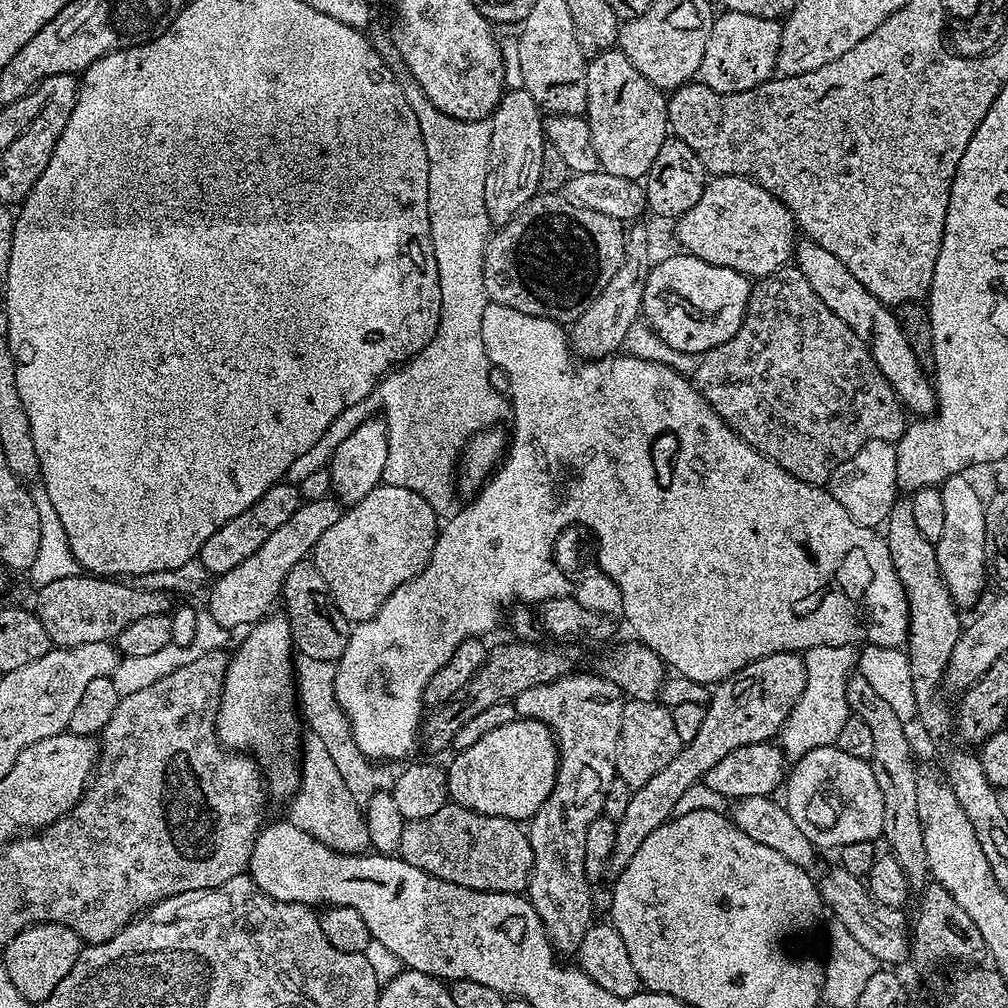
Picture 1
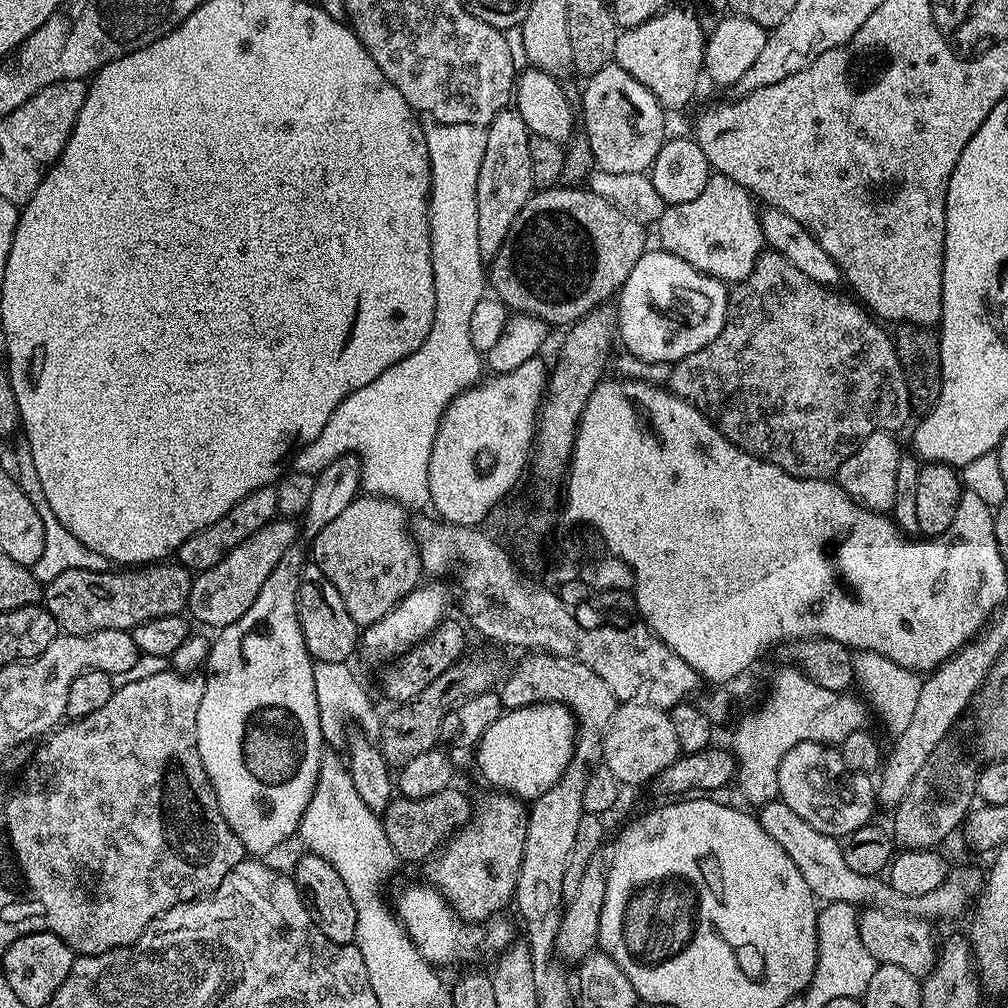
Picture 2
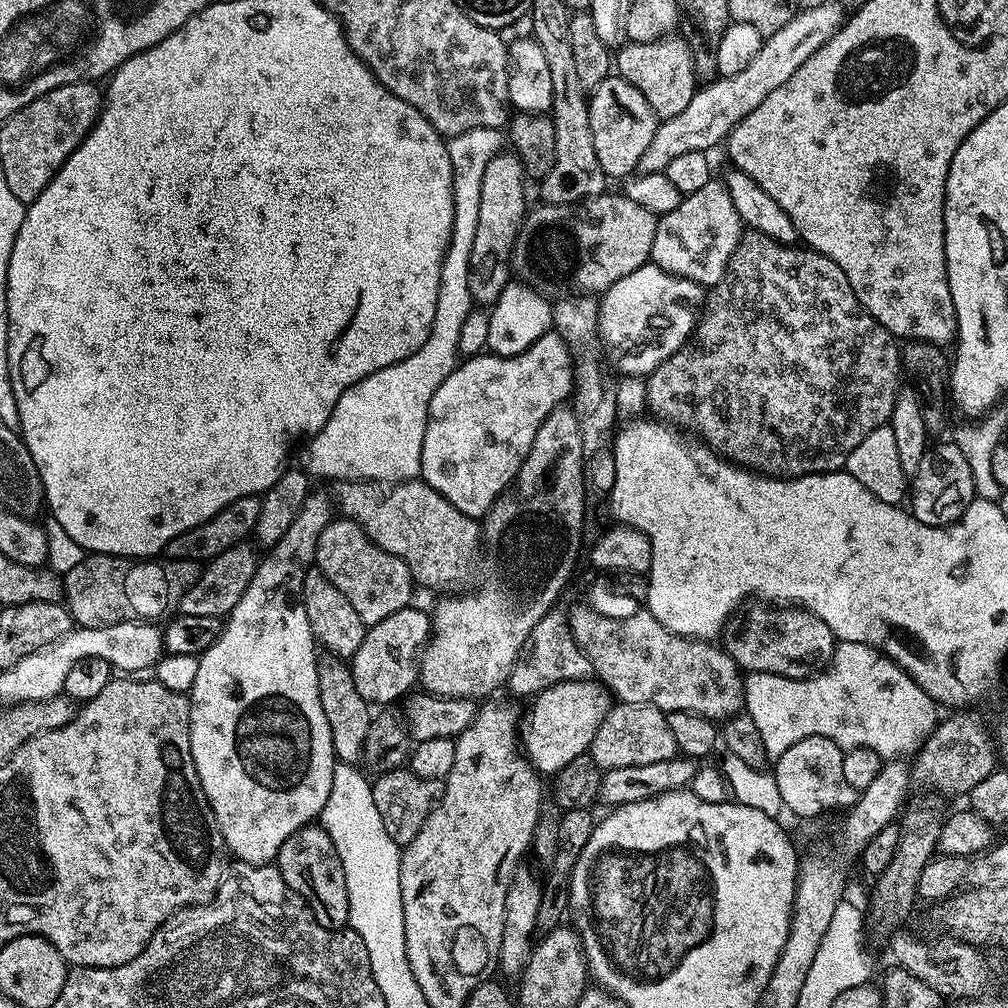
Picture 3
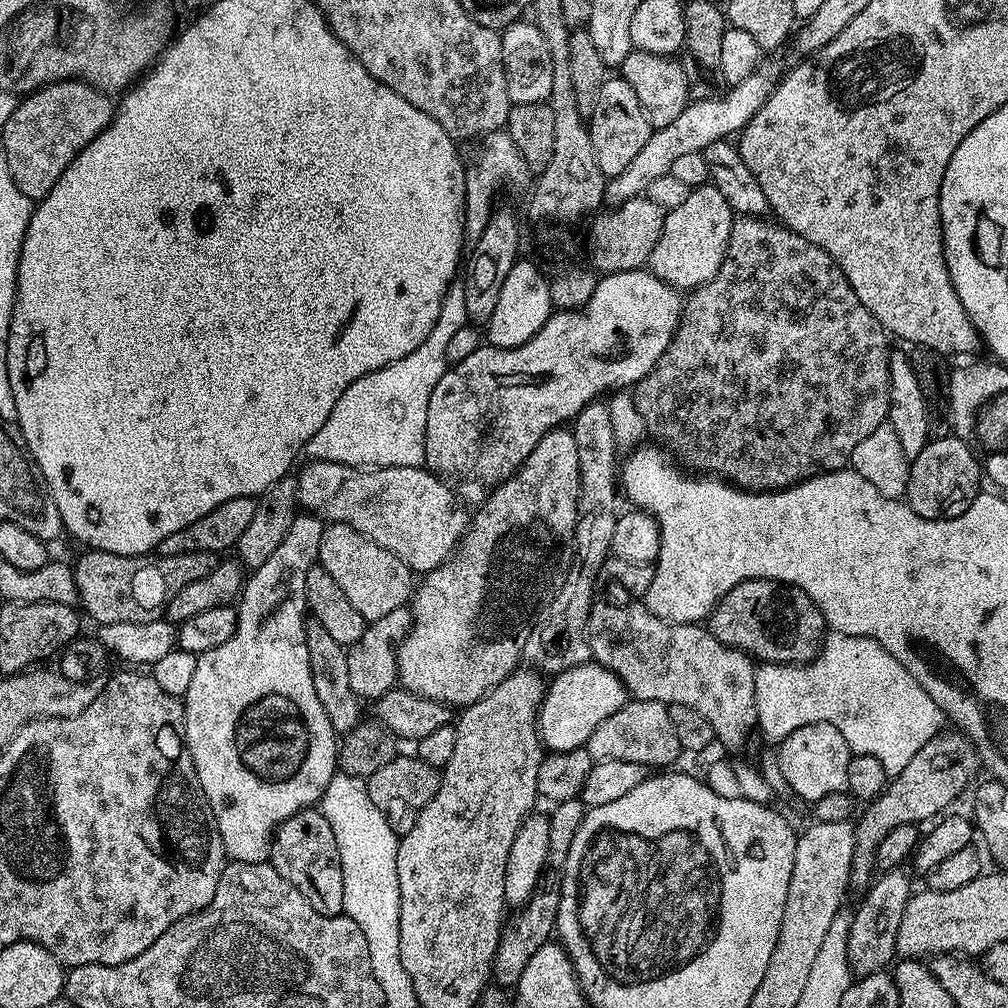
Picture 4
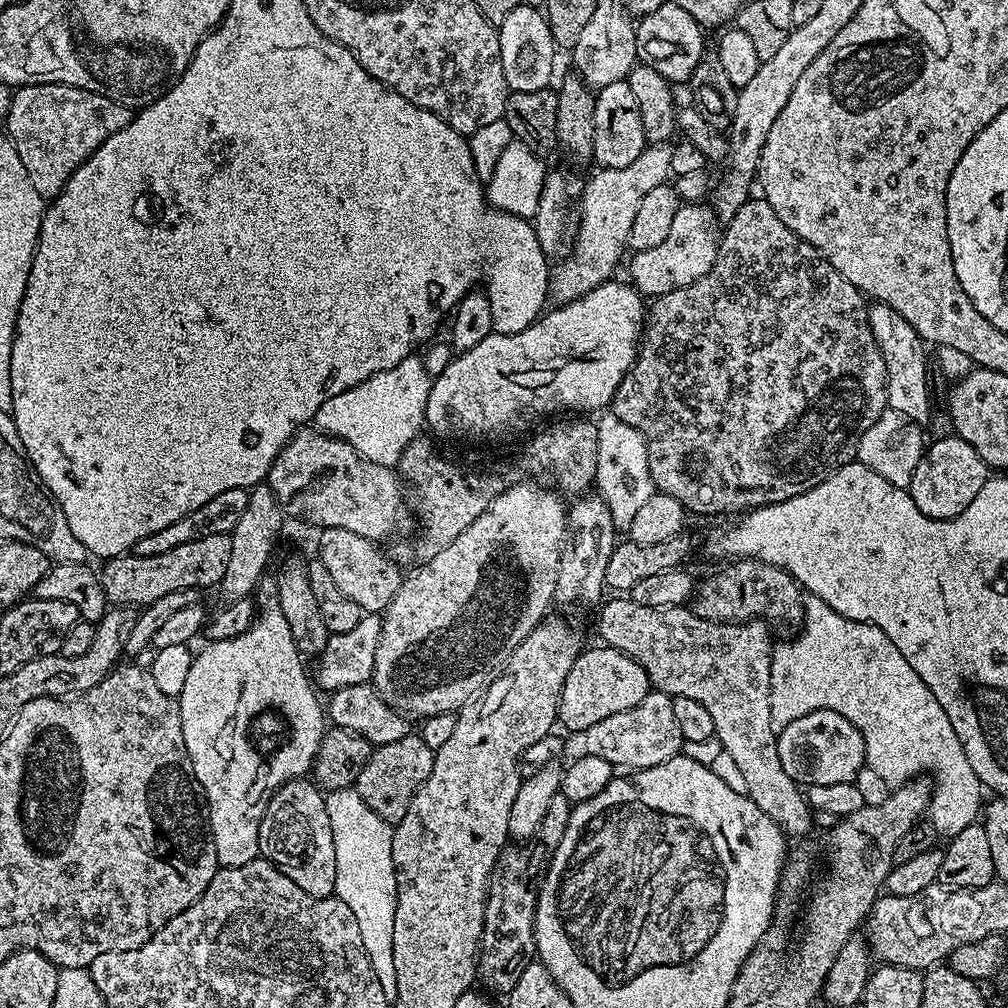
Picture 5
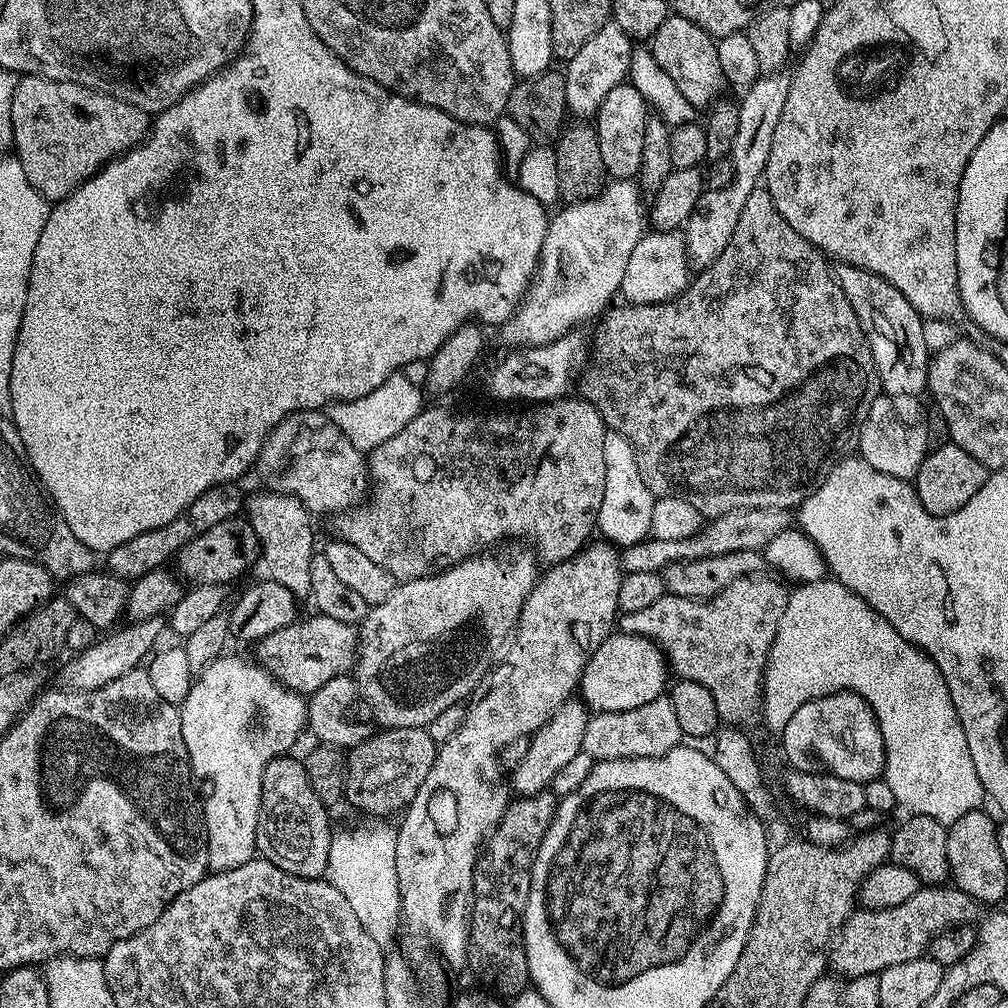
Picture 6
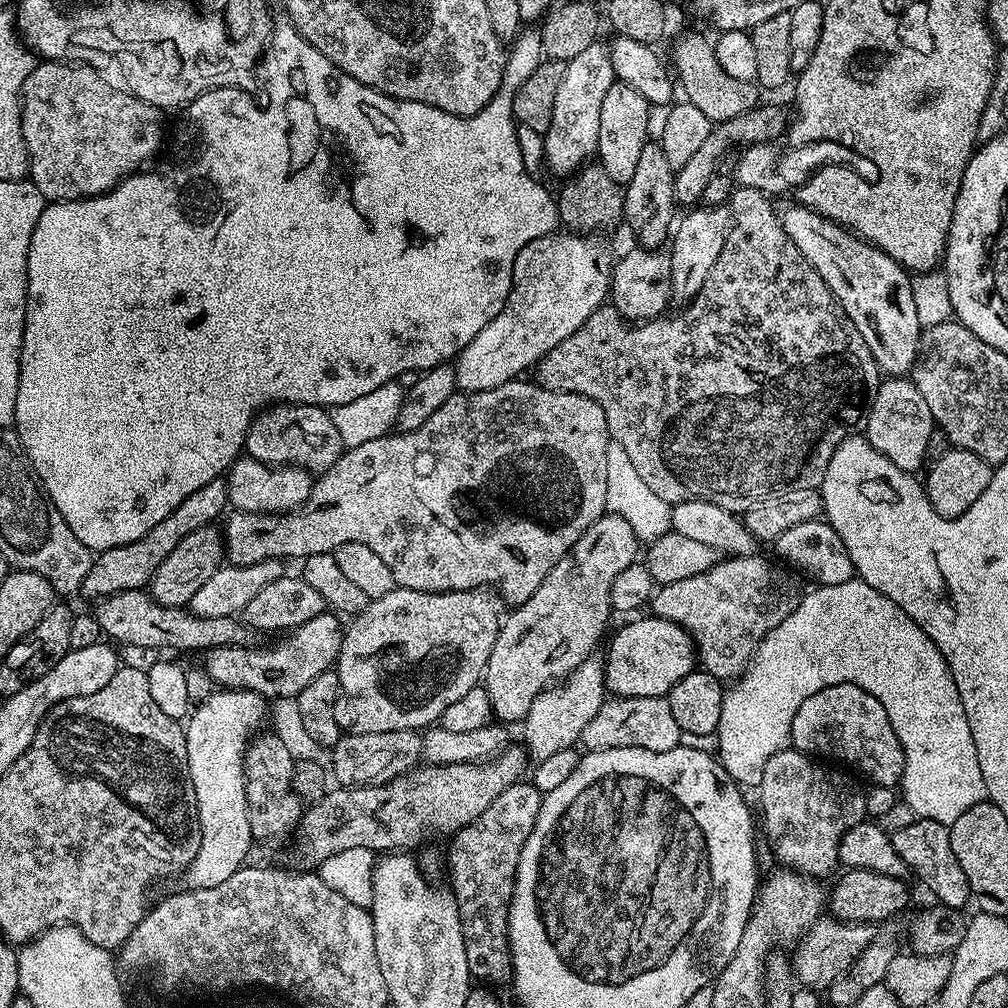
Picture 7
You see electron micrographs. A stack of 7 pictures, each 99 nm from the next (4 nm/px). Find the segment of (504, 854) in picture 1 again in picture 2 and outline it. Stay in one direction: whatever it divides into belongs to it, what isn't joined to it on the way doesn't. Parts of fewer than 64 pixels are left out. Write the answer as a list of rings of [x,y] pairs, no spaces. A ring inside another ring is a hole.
[[[455,791],[439,792],[430,798],[421,800],[406,800],[403,798],[393,799],[392,805],[382,813],[384,829],[390,838],[390,846],[394,846],[397,857],[404,860],[427,861],[447,841],[450,832],[457,825],[463,826],[470,819],[470,808],[467,808],[458,797]],[[457,820],[457,821],[456,821]],[[421,824],[424,828],[416,828]],[[431,824],[445,824],[448,829],[432,828]]]

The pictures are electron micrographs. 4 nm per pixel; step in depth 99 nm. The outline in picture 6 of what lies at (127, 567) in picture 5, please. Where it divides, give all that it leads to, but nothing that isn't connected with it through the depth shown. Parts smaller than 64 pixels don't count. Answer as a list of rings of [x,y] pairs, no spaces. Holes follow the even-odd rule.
[[[237,518],[223,520],[218,526],[210,526],[206,534],[198,534],[189,544],[182,546],[174,557],[175,571],[189,585],[218,584],[228,586],[231,580],[236,580],[248,567],[254,565],[260,558],[260,540],[247,519]]]

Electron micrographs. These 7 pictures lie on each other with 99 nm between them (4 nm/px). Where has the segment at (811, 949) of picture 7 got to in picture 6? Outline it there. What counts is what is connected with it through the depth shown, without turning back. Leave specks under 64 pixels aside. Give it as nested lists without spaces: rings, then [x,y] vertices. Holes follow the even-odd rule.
[[[922,886],[914,898],[899,906],[890,906],[886,910],[865,908],[853,911],[833,939],[828,963],[831,971],[840,978],[877,975],[898,962],[910,962],[925,955],[935,936],[971,925],[971,920],[975,921],[981,915],[980,911],[978,901],[958,887]]]

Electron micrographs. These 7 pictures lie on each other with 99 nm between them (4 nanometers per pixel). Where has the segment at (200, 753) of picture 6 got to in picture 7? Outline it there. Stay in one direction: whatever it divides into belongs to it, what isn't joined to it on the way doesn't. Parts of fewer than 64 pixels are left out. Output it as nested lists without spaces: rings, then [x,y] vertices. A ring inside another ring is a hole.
[[[226,688],[213,691],[211,696],[199,701],[191,709],[186,720],[184,737],[186,738],[186,754],[188,769],[194,786],[194,794],[200,811],[200,829],[202,830],[202,846],[198,854],[194,854],[194,862],[186,873],[188,888],[205,888],[218,886],[230,878],[239,868],[245,867],[248,851],[254,847],[248,803],[244,789],[244,751],[248,749],[250,738],[261,731],[260,723],[265,723],[270,712],[269,701],[256,692],[248,692],[245,688]]]

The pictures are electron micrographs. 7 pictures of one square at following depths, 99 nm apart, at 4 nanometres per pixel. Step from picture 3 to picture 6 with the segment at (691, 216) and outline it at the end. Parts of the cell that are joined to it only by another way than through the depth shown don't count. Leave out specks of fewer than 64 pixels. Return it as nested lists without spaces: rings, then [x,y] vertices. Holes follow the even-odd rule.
[[[645,231],[644,237],[630,253],[630,262],[626,265],[626,275],[622,277],[619,295],[630,304],[661,304],[681,296],[690,283],[690,261],[683,231],[657,232]]]

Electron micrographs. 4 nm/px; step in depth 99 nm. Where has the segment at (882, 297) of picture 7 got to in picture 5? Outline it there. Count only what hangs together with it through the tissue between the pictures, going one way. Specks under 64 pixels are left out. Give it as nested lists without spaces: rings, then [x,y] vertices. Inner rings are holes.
[[[876,302],[869,307],[868,321],[870,322],[870,330],[876,339],[878,350],[882,350],[882,358],[886,362],[886,386],[888,387],[888,407],[895,410],[917,424],[924,426],[928,423],[928,411],[932,408],[932,398],[930,395],[930,387],[928,388],[928,364],[930,368],[930,356],[924,353],[926,342],[919,334],[910,326],[910,322],[906,322],[906,318],[902,318],[902,314],[898,314],[898,310],[894,310],[890,306]]]

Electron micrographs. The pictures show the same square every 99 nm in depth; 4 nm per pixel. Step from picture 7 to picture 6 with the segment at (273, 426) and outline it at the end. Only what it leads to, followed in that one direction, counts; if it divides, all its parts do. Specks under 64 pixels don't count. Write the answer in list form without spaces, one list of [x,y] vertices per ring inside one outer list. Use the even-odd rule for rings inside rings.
[[[323,411],[291,412],[285,420],[278,422],[266,438],[256,459],[255,471],[260,471],[260,480],[269,492],[284,492],[288,496],[298,498],[308,508],[309,512],[317,517],[324,516],[327,512],[339,514],[347,512],[359,505],[369,495],[370,481],[368,478],[368,462],[365,453],[354,447],[350,438],[342,434],[338,426]]]

